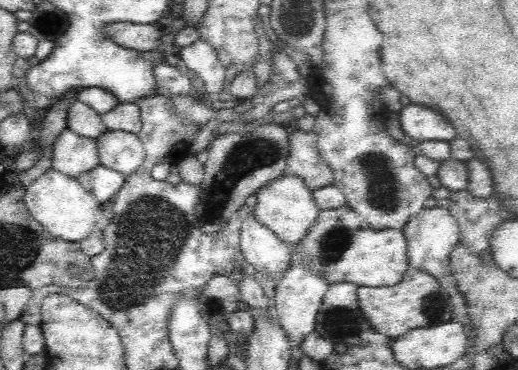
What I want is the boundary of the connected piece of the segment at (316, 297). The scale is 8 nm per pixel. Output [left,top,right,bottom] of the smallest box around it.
[272,258,329,346]

